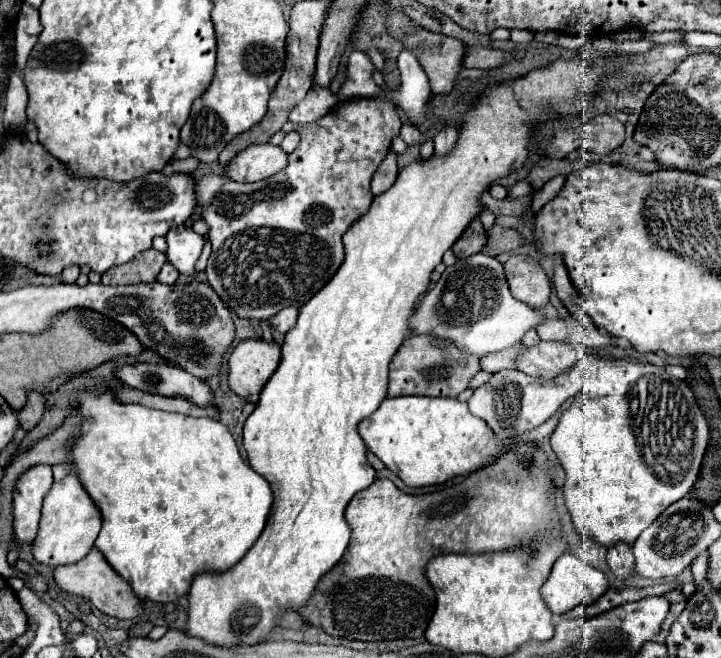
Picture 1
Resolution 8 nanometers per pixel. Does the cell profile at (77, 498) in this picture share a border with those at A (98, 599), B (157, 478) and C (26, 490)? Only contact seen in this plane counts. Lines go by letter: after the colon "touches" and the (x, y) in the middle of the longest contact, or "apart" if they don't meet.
A: touches (74, 561)
B: touches (93, 501)
C: touches (40, 513)

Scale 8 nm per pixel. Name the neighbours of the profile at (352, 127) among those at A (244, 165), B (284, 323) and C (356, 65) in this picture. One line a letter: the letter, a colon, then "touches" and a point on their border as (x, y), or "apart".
A: touches (260, 179)
B: touches (283, 308)
C: touches (356, 97)

